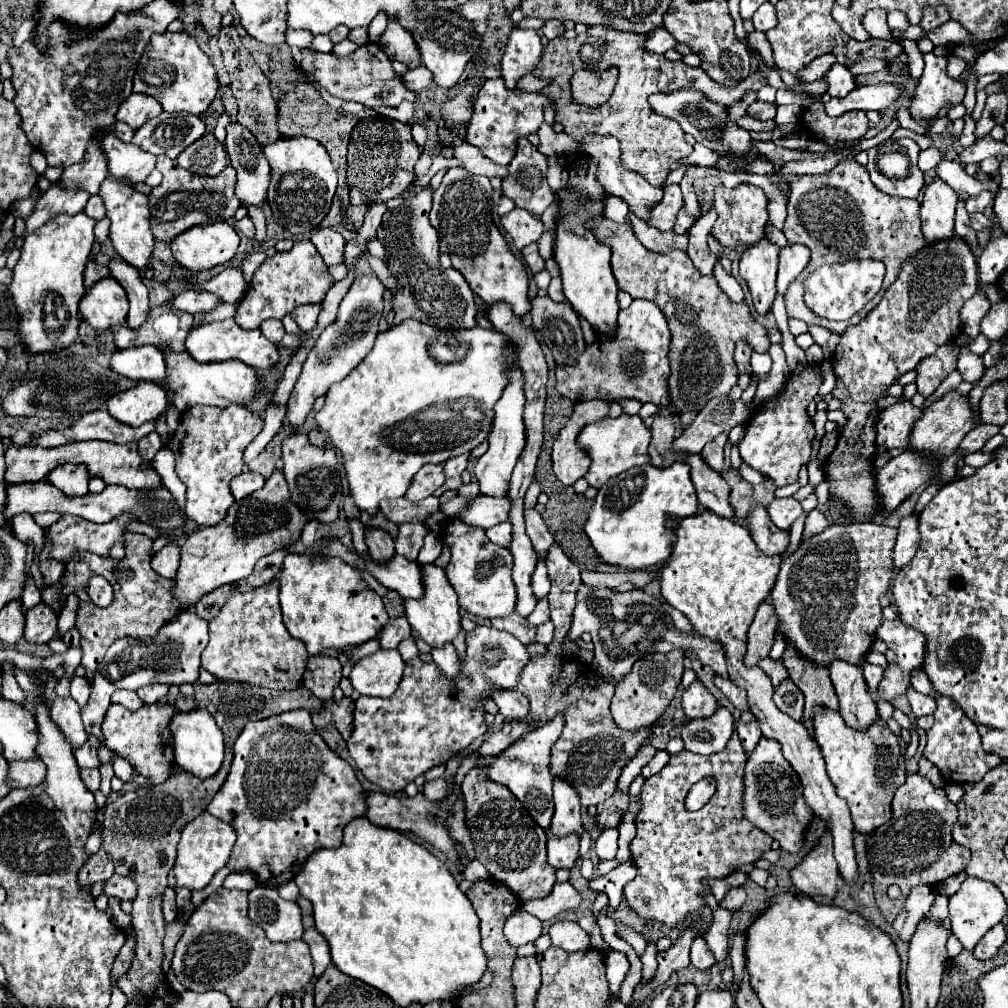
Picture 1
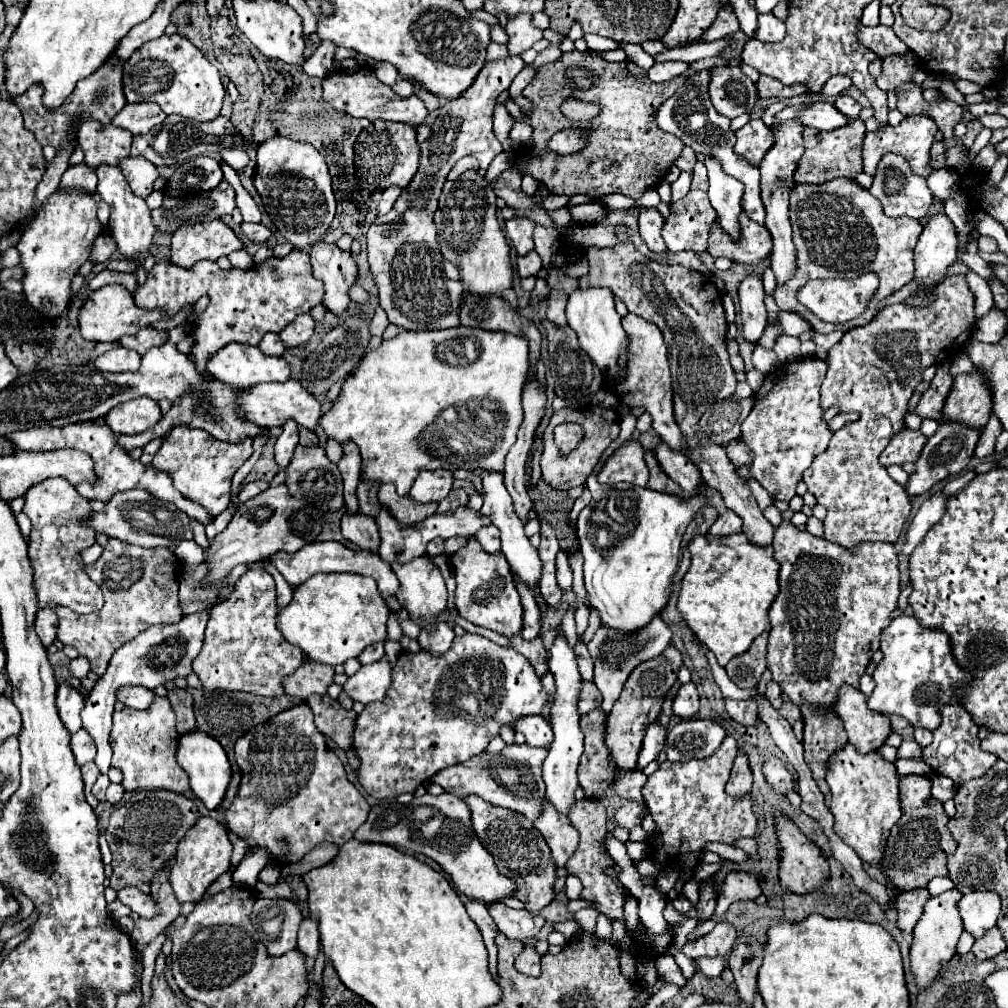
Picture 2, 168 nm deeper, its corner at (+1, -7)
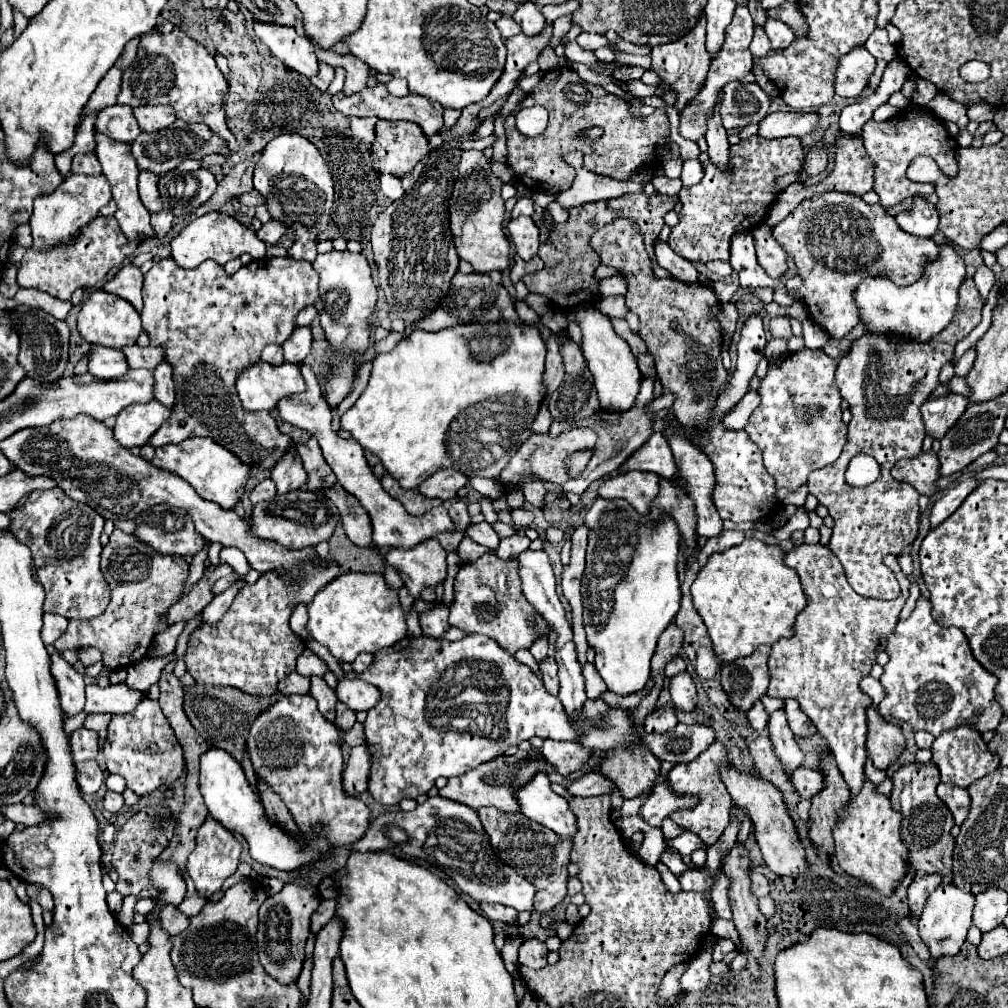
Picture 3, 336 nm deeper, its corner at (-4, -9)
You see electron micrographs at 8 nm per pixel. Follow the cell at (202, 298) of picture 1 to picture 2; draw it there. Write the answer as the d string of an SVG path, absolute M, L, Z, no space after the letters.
M106 285L94 293L88 295L88 299L84 301L84 305L80 307L78 313L78 325L80 325L80 333L86 341L120 341L120 337L124 335L136 335L138 329L142 329L144 325L148 325L150 321L162 319L160 311L142 311L140 307L134 305L132 293L128 293L122 285Z

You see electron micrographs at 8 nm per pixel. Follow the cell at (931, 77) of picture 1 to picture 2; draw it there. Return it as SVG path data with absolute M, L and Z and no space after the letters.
M916 115L916 117L904 117L900 125L896 127L880 127L878 131L866 131L864 135L864 143L862 143L862 161L864 161L864 173L874 177L874 171L880 163L880 159L886 153L898 153L902 157L908 159L910 169L914 171L914 175L920 175L924 179L928 179L928 175L934 171L934 167L930 165L930 147L934 143L934 135L938 131L938 125L926 117L926 115Z

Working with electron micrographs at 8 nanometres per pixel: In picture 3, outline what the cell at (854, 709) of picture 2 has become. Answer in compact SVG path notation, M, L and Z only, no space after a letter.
M873 705L867 707L867 757L873 759L877 769L887 769L905 749L901 727L885 721Z

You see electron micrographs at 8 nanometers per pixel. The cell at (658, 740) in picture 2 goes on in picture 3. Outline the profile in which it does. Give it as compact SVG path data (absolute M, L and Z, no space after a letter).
M665 705L665 707L657 707L655 713L651 713L645 721L645 731L647 733L665 733L671 731L677 725L677 717L675 717L675 709Z

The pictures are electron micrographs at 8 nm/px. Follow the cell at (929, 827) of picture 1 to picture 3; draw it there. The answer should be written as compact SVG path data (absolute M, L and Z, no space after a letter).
M933 763L903 765L893 775L891 803L903 815L901 839L909 847L909 865L915 869L917 875L937 873L945 877L951 873L951 853L955 847L955 839L951 837L951 827L955 821L947 805L935 795L937 785L939 785L939 769Z

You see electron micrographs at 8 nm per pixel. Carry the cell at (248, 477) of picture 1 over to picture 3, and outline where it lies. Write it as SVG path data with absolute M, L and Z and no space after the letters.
M265 479L265 481L261 481L261 483L249 493L249 499L251 499L251 503L255 505L255 503L259 503L259 501L269 501L269 499L273 499L275 495L277 495L275 483L273 483L271 479Z

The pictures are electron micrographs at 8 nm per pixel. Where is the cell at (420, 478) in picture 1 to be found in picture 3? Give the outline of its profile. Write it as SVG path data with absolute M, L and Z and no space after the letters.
M441 469L437 473L433 473L431 477L427 477L421 485L419 485L419 493L423 493L423 497L429 499L455 499L457 491L467 485L467 477L455 469Z

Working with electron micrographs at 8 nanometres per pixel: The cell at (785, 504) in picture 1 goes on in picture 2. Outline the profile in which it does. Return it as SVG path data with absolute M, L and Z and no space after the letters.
M784 521L776 533L774 533L774 555L776 561L780 563L780 593L770 609L770 623L772 623L772 631L770 631L770 639L768 639L768 655L766 655L766 663L768 669L772 673L772 679L782 687L782 691L790 697L790 701L794 701L794 705L802 707L808 705L810 711L834 711L834 703L836 703L836 693L842 685L850 685L850 687L858 687L858 679L862 677L862 673L866 671L866 665L872 661L874 651L878 651L880 647L880 633L886 625L892 623L890 613L898 607L898 591L900 591L900 571L898 571L898 553L894 549L894 545L890 543L864 543L858 547L858 551L852 555L850 551L842 549L840 545L828 543L826 539L816 539L814 535L810 535L808 531L798 531L790 521Z

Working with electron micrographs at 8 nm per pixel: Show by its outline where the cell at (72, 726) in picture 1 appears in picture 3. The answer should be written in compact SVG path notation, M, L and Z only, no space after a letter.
M59 653L51 655L51 669L57 681L61 707L67 717L75 717L85 707L85 681Z

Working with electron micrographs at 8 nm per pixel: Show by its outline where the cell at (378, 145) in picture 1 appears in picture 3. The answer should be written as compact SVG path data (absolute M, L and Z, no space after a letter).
M377 121L371 163L377 173L405 177L431 151L425 133L415 123Z

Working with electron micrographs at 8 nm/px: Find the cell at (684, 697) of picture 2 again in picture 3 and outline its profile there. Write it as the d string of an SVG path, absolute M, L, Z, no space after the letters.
M681 673L681 675L673 677L669 683L669 693L671 693L671 701L677 711L683 711L683 713L695 711L697 689L695 689L695 683L689 673Z

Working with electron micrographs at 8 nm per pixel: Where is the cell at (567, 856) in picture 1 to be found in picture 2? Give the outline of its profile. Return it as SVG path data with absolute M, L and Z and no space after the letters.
M546 801L542 803L542 815L534 821L534 827L544 835L548 847L552 849L552 861L558 867L564 867L578 845L578 831L570 825L570 819L558 815L554 805Z

